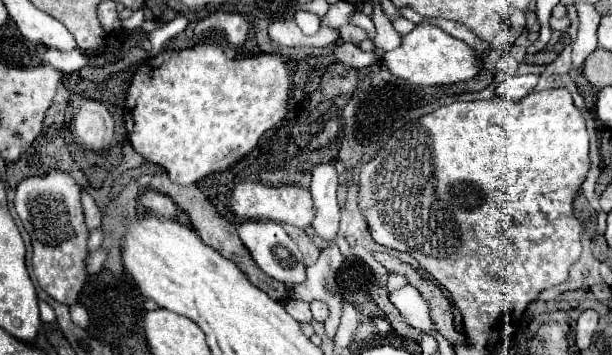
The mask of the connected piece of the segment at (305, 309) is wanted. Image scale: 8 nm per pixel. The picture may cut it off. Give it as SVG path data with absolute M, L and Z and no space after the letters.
M292 299L292 301L286 305L286 309L288 309L288 313L290 313L294 319L298 319L300 323L314 323L314 317L312 317L312 313L310 313L310 303Z

